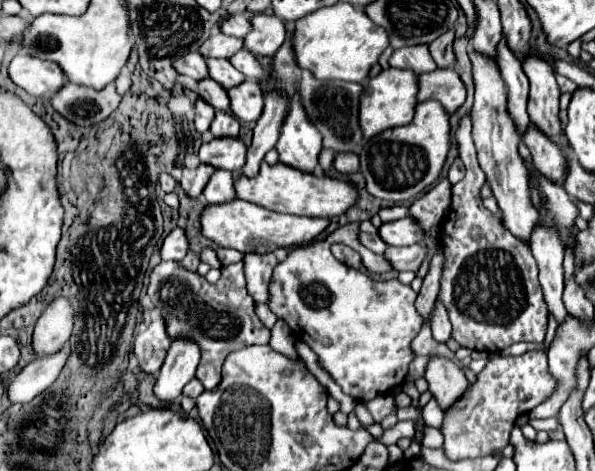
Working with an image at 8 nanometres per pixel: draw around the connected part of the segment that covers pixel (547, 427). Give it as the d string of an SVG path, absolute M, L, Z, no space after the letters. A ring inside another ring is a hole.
M550 417L546 419L529 420L529 424L537 431L551 432L558 428L559 422L557 417Z

